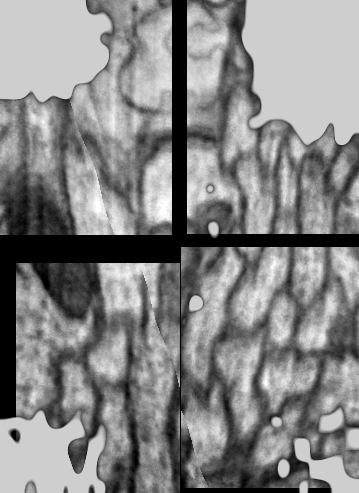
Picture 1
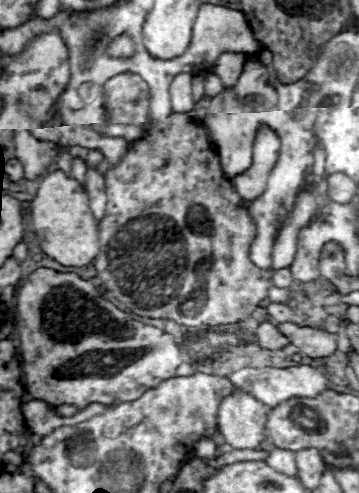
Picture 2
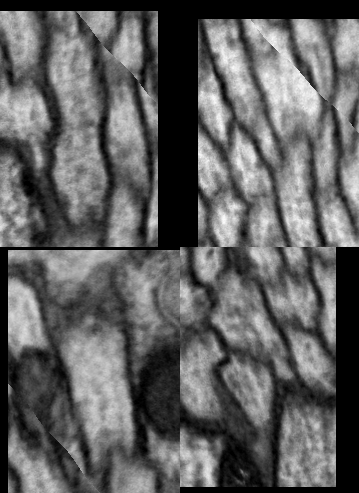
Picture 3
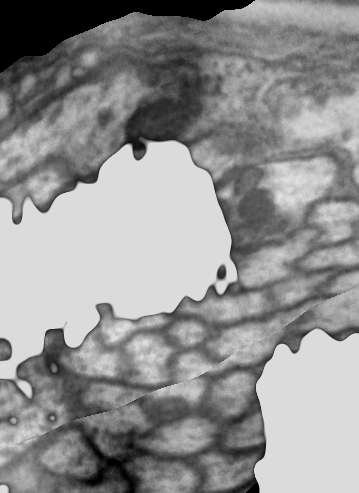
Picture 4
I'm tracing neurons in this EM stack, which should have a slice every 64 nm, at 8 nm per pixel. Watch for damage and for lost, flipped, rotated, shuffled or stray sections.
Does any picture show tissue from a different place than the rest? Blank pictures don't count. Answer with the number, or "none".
2

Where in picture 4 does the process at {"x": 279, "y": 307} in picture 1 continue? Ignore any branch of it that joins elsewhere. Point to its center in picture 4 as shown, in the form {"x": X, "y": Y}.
{"x": 183, "y": 334}

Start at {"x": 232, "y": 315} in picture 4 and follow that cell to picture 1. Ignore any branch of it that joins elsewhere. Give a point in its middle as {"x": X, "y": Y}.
{"x": 251, "y": 296}

